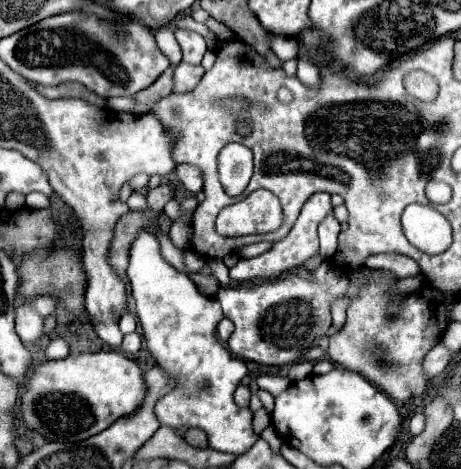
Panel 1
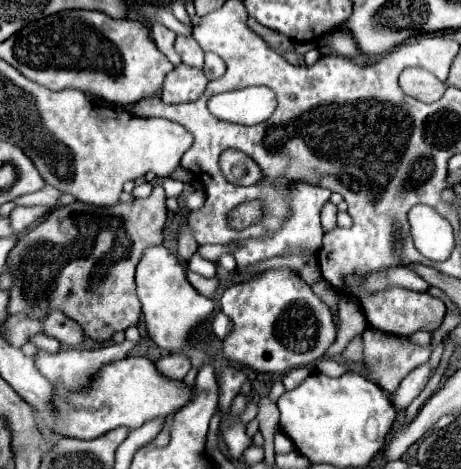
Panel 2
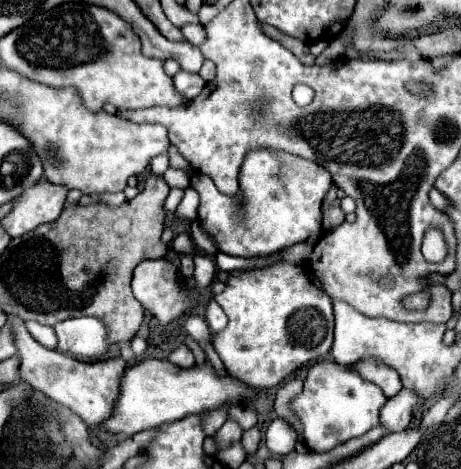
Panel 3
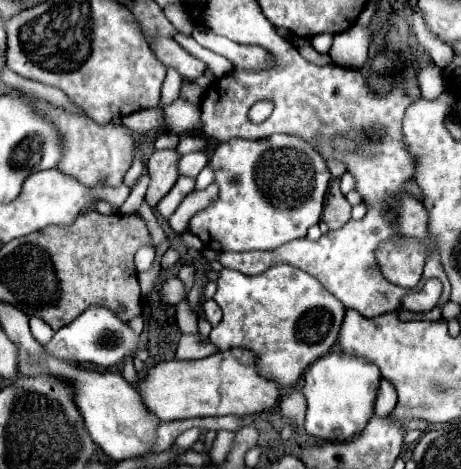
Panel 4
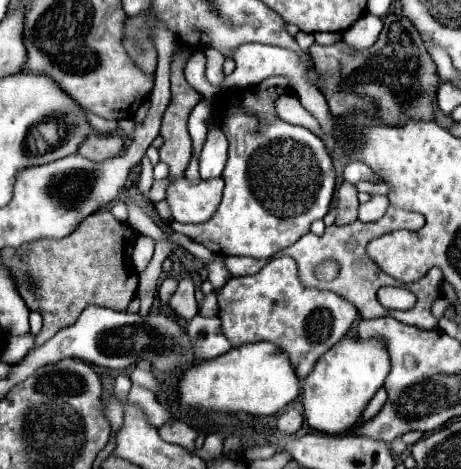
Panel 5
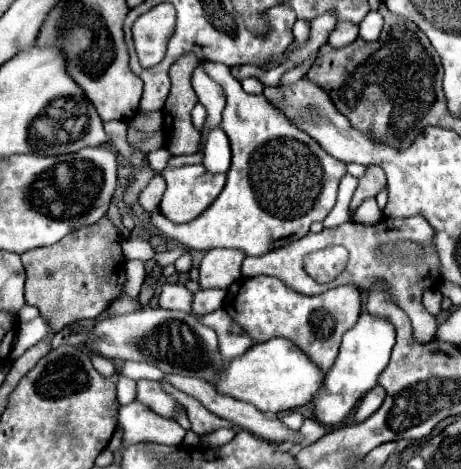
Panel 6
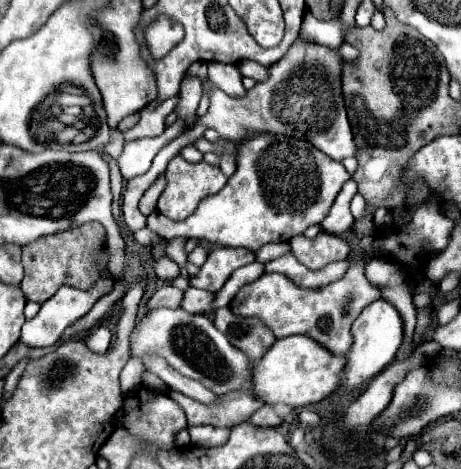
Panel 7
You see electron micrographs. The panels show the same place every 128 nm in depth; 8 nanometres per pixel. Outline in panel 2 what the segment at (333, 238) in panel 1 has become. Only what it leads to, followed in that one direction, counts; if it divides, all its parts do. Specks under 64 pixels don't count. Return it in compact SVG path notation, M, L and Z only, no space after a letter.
M332 202L324 204L324 208L322 208L322 228L326 232L330 232L330 230L337 227L337 212L337 206L334 206Z

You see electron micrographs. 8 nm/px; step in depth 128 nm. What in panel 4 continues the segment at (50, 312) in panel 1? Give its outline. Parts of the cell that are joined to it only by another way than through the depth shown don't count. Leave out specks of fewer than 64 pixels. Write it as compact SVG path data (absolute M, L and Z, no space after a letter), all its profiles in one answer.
M92 304L70 324L54 332L48 346L44 346L44 352L66 362L76 362L76 364L86 362L86 364L96 364L100 368L112 368L122 364L126 356L132 356L138 350L138 338L140 336L128 326L128 322L122 322L116 316L116 312L112 312L106 306Z

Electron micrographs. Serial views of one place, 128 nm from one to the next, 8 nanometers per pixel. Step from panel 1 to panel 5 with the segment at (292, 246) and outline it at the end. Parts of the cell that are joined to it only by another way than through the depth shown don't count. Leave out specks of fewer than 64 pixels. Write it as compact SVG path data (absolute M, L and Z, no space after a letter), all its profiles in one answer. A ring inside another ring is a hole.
M240 104L230 106L230 110L226 112L226 118L222 122L222 132L226 134L226 138L230 142L230 150L228 150L228 164L222 174L226 186L224 186L224 196L222 196L218 210L214 212L214 216L208 222L202 222L202 224L170 222L170 228L174 232L186 234L190 240L194 240L198 244L204 244L214 254L272 258L276 252L292 246L296 240L300 240L310 230L310 224L314 220L320 220L328 214L330 204L334 200L334 190L336 190L336 170L332 166L332 158L326 152L322 138L318 138L316 134L312 136L312 132L306 130L304 126L294 126L284 120L274 120L270 124L262 124L262 120L258 116L254 116ZM276 140L282 141L280 144L282 148L272 148L270 143ZM298 144L300 146L306 144L306 148L310 150L306 158L302 158L302 152L300 152L300 160L292 158L292 154L296 154L294 150L298 150Z

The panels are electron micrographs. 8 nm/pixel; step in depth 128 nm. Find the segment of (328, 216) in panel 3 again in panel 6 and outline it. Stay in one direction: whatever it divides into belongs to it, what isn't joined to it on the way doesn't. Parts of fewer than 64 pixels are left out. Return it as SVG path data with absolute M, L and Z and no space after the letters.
M368 166L366 174L360 178L360 184L358 184L356 192L354 192L350 208L356 210L356 206L360 202L364 202L366 198L376 198L376 194L380 190L384 190L384 188L386 188L386 174L384 174L384 170L378 168L378 166Z

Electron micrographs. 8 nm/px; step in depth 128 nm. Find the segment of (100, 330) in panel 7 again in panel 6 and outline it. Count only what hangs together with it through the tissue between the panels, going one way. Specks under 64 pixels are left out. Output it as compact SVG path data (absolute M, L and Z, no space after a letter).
M92 354L92 364L94 364L94 368L96 368L100 374L104 374L104 376L108 376L108 374L112 376L114 370L116 370L114 362L108 360L108 358L104 358L104 356L100 356L100 354Z

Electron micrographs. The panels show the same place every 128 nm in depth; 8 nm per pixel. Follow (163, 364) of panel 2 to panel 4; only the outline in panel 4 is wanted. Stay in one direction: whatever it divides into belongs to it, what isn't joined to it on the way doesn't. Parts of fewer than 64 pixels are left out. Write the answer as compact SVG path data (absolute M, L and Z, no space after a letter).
M194 332L192 336L184 334L180 338L176 358L180 358L180 360L198 360L198 358L206 358L214 352L218 352L218 348L210 340L204 340L204 338L200 338L198 332Z

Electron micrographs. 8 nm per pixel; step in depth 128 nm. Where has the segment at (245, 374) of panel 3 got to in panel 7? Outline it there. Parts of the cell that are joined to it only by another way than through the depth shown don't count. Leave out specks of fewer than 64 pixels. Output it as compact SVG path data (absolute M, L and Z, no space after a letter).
M354 248L348 260L356 262L348 266L348 272L340 280L316 290L300 288L284 274L264 272L258 280L248 282L238 290L238 294L230 302L230 310L238 316L256 316L264 320L272 328L276 338L308 334L316 342L324 344L332 354L346 354L352 346L352 322L370 302L380 298L380 290L372 288L372 284L368 284L368 278L364 276L364 268L368 260L372 260L372 256L360 248Z

